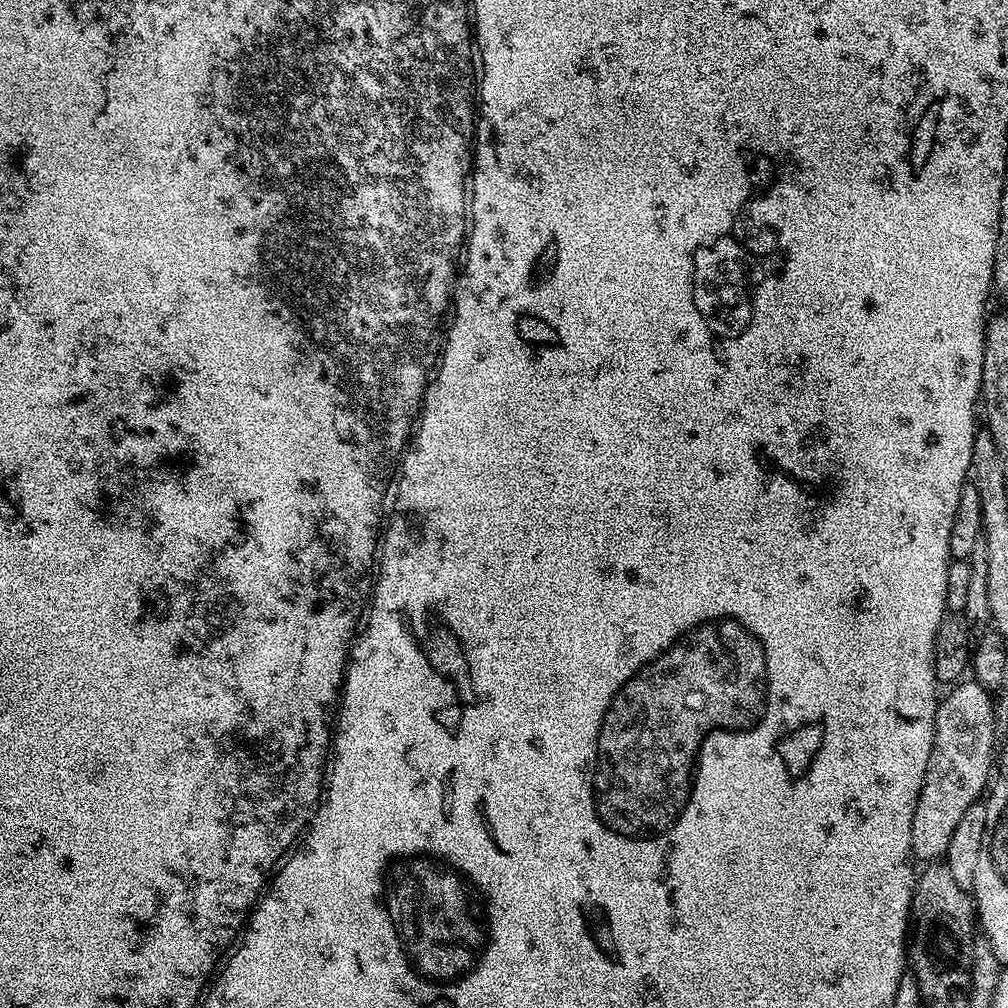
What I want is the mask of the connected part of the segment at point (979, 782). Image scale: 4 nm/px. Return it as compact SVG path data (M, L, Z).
M975 682L957 683L949 692L952 693L945 700L943 697L936 705L932 753L922 786L922 794L914 810L912 855L917 861L940 862L947 857L950 838L954 838L954 830L962 814L966 814L966 810L970 810L970 806L977 804L985 795L994 776L994 757L998 752L998 741L996 742L996 708L992 705L993 693Z

